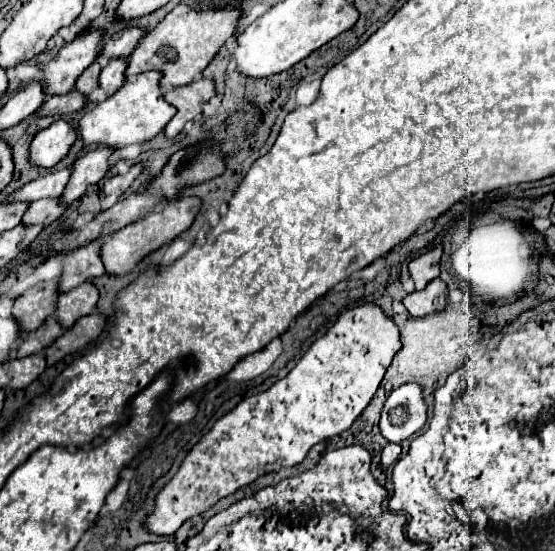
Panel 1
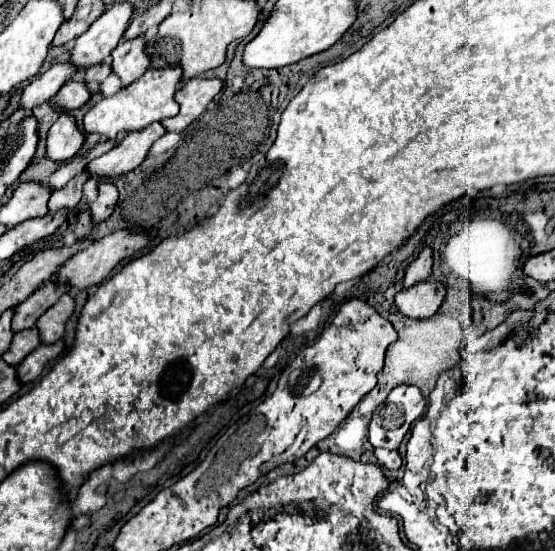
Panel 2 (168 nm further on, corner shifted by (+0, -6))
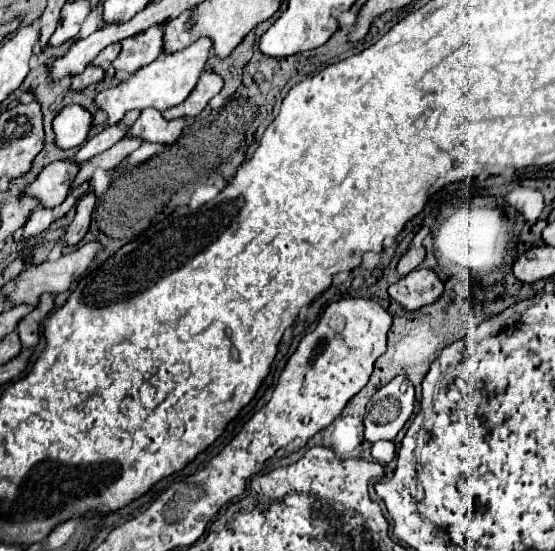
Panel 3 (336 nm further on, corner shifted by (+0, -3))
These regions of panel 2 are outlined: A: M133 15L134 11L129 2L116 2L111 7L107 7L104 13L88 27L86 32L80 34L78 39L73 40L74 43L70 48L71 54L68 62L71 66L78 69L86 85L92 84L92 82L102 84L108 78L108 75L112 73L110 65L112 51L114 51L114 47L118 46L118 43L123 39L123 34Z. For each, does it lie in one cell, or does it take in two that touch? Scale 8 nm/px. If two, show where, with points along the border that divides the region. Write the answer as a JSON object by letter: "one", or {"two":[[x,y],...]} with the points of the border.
{"A":{"two":[[109,60],[107,59],[102,63],[87,67],[81,73]]}}

